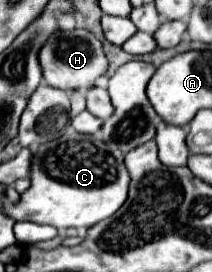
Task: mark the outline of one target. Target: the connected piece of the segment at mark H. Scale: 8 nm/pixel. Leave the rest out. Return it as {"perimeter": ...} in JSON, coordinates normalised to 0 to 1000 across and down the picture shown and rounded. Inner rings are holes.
{"perimeter":[[[292,110],[264,132],[245,132],[189,184],[189,235],[208,250],[208,301],[321,346],[349,331],[406,338],[434,316],[453,316],[462,287],[509,272],[509,213],[491,199],[481,154],[415,110],[340,110],[340,118]]]}

